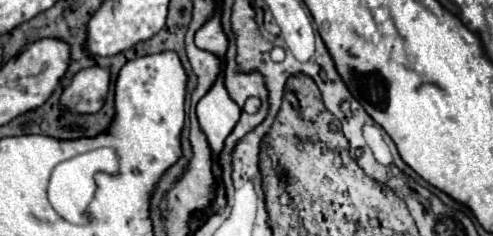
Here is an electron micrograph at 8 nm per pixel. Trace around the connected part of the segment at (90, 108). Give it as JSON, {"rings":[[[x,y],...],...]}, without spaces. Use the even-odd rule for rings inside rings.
{"rings":[[[92,66],[74,74],[72,82],[60,96],[60,108],[78,114],[94,114],[102,108],[110,84],[110,72]]]}

